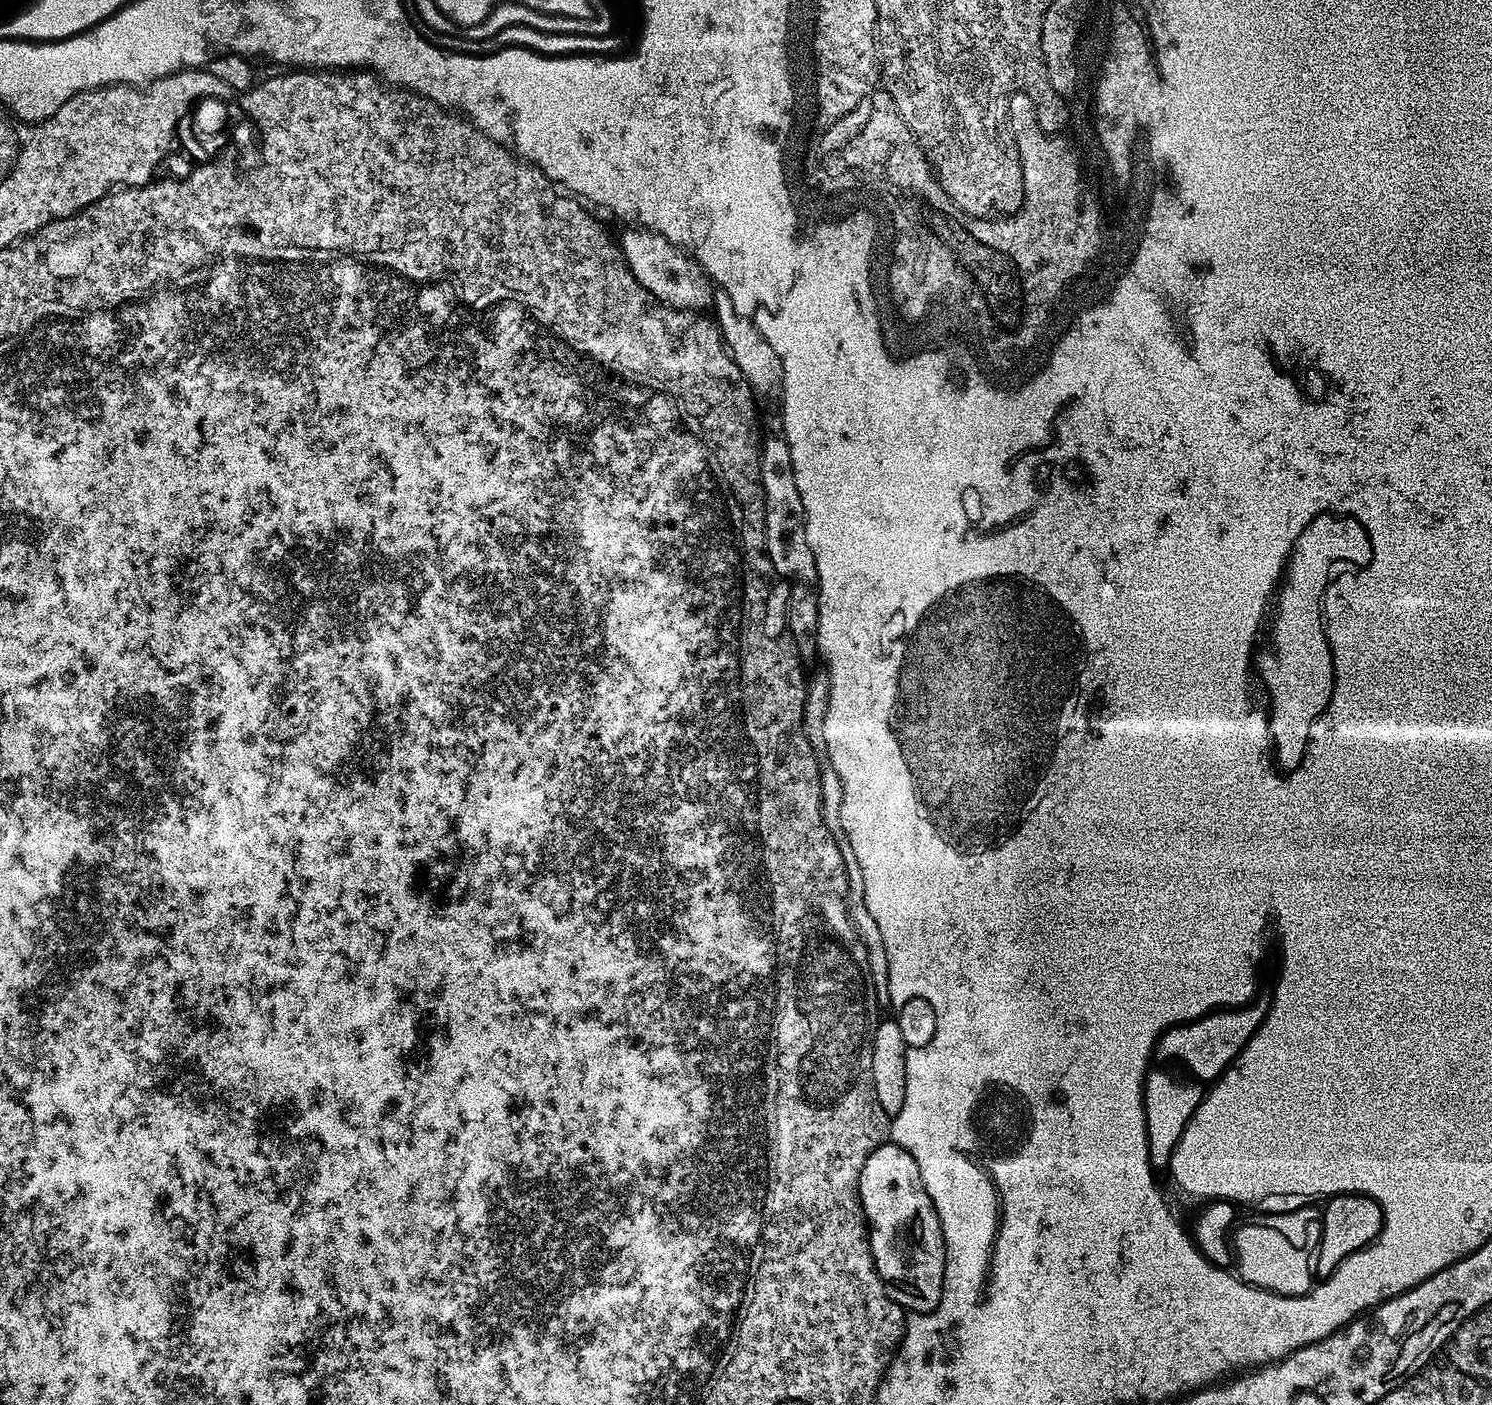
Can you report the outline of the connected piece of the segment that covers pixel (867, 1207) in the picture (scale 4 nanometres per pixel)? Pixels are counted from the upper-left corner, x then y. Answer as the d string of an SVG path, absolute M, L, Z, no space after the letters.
M881 1144L870 1158L866 1158L866 1166L862 1166L860 1171L860 1205L864 1208L864 1219L870 1233L876 1272L885 1283L888 1297L912 1314L934 1310L940 1301L940 1287L944 1281L944 1239L936 1205L922 1186L918 1162L914 1162L914 1158L897 1144Z

